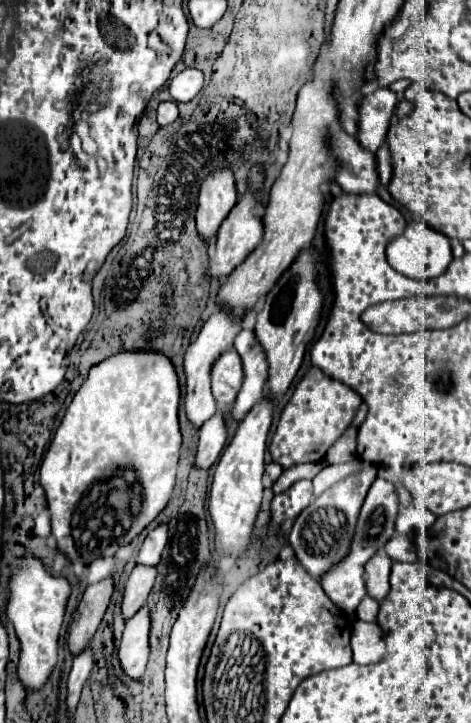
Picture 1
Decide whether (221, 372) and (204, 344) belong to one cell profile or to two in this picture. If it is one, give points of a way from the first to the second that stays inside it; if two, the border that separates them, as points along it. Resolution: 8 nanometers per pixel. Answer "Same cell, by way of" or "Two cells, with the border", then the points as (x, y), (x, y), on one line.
Two cells, with the border (219, 407), (212, 396), (210, 370), (216, 358), (222, 352), (233, 349)

